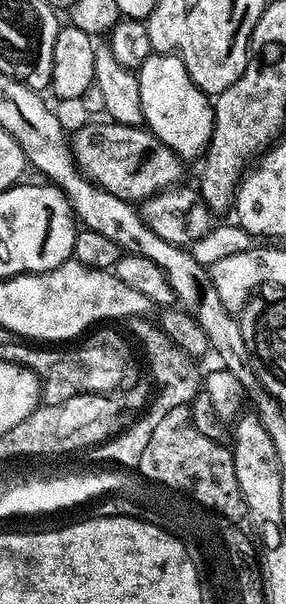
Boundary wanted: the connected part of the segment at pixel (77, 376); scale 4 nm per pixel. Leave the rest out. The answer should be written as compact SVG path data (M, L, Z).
M108 326L105 332L100 332L80 353L77 354L76 360L80 364L72 364L72 356L68 352L48 352L43 356L40 352L32 352L26 359L27 367L33 372L42 373L42 400L45 404L57 404L71 396L77 396L79 392L115 392L129 379L128 371L132 368L132 352L128 349L126 341L121 340L115 327Z

